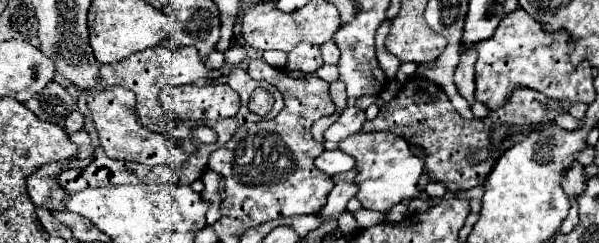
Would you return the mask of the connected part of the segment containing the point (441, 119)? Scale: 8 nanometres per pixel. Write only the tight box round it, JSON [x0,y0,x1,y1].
[362,77,570,191]

